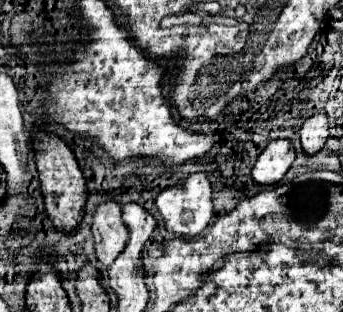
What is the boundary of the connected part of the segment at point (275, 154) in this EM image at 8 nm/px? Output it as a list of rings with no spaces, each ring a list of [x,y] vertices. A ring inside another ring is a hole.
[[[272,140],[264,152],[258,156],[254,168],[252,168],[252,178],[258,184],[276,184],[282,180],[282,176],[288,172],[296,158],[294,146],[290,140]]]

